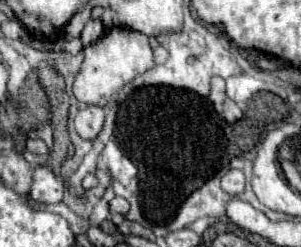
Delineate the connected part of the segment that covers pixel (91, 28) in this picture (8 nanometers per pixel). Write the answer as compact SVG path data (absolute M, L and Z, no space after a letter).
M91 19L91 21L83 27L83 31L81 31L81 43L83 43L83 47L89 47L89 43L95 43L101 33L103 33L101 21L93 21L93 19Z

